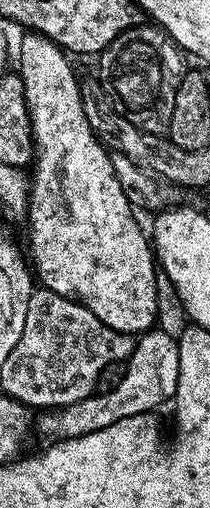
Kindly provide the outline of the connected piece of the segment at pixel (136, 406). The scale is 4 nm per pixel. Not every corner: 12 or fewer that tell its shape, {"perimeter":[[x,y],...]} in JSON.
{"perimeter":[[136,340],[110,393],[43,413],[48,438],[155,413],[178,386],[178,340]]}

